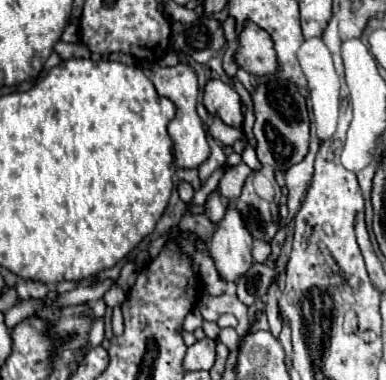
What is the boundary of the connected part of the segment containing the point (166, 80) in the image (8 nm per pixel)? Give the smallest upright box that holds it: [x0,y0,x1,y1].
[151,64,209,168]

